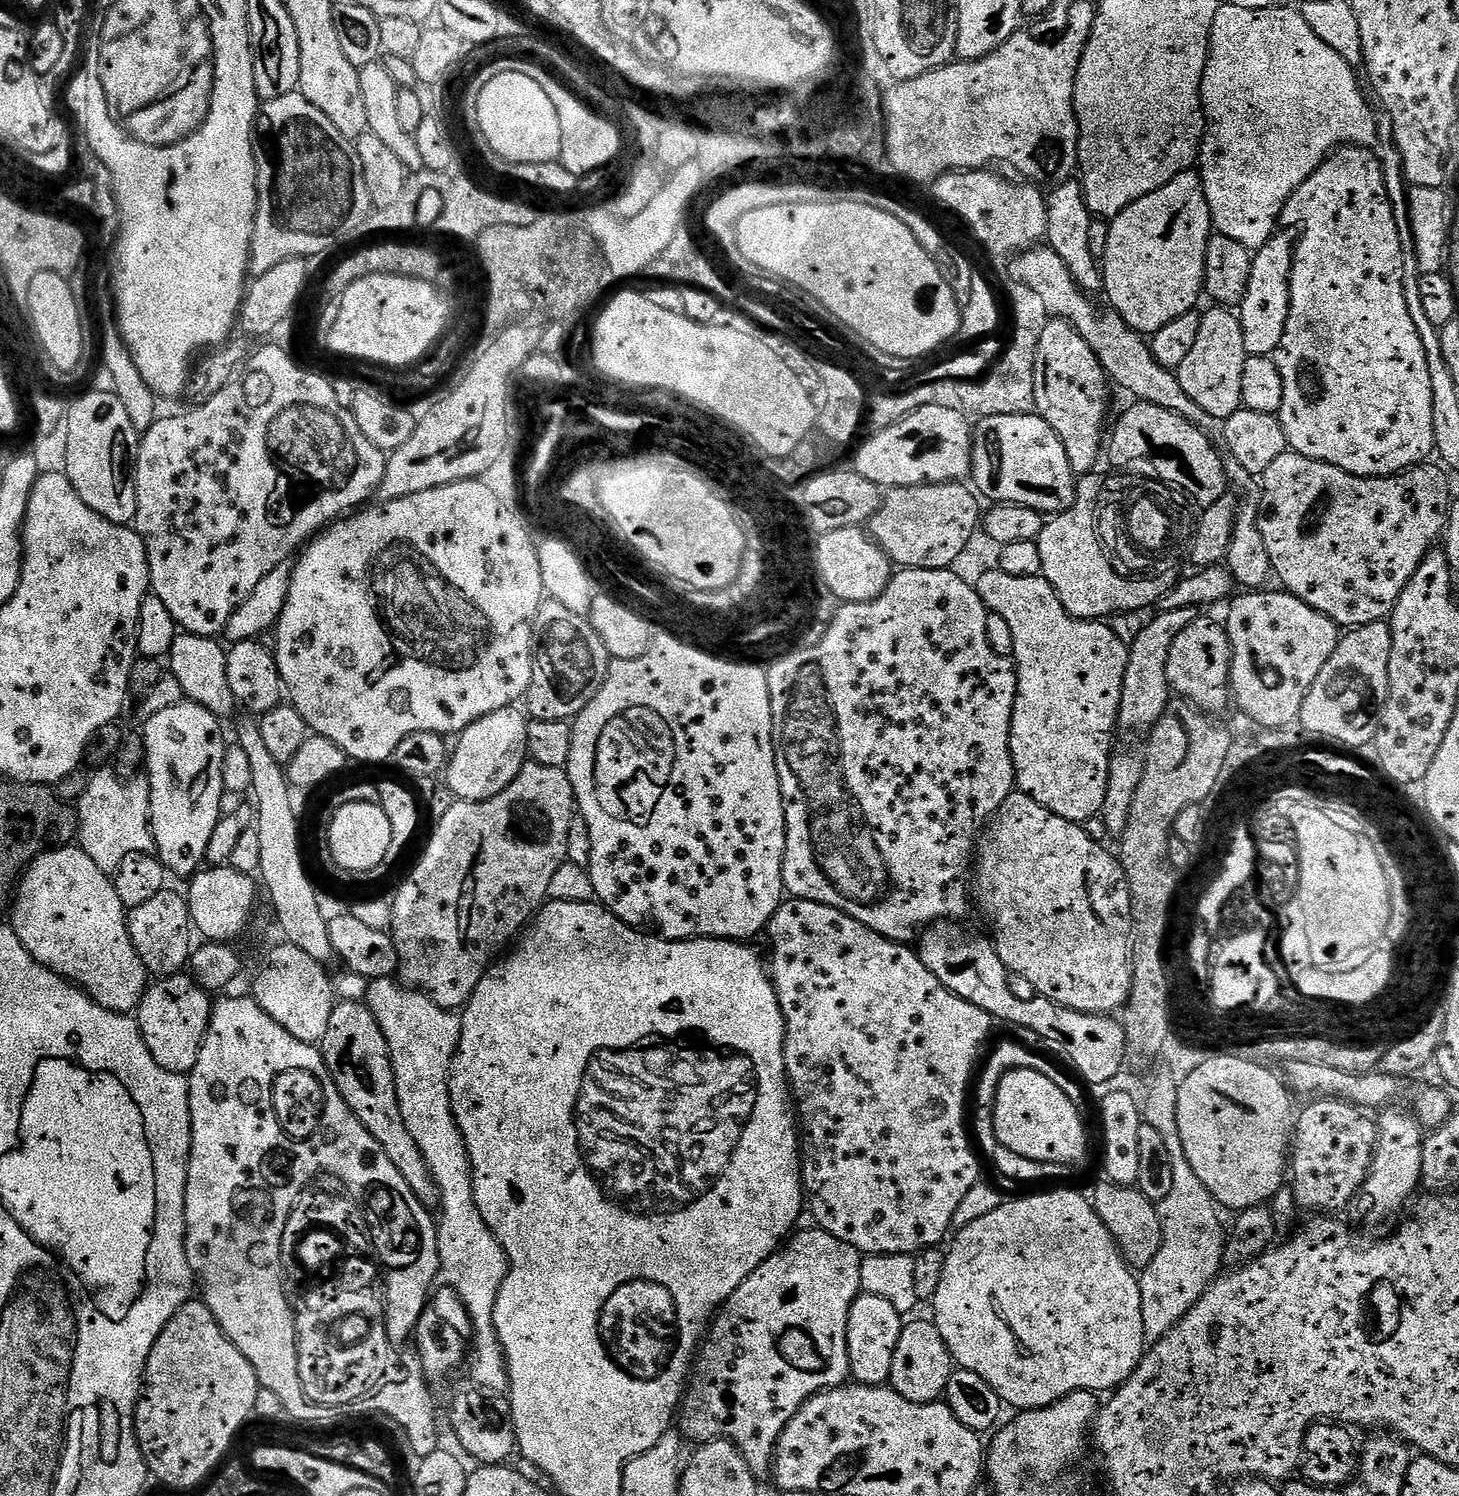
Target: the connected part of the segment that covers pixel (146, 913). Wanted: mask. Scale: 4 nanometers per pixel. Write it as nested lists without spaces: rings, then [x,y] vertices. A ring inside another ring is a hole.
[[[165,890],[154,894],[150,902],[131,909],[127,917],[128,933],[134,942],[134,950],[138,950],[142,962],[153,977],[177,975],[183,969],[180,967],[189,963],[194,951],[194,925],[192,915],[188,913],[188,901],[181,893],[179,896],[176,892]]]

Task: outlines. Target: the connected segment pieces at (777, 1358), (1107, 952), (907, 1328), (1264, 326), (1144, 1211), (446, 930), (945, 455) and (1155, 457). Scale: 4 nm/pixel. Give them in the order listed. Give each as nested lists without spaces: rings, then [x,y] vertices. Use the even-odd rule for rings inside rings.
[[[797,1231],[730,1294],[698,1349],[678,1409],[678,1432],[685,1441],[696,1440],[697,1445],[702,1445],[710,1440],[728,1440],[738,1446],[742,1458],[746,1458],[758,1478],[771,1473],[776,1444],[790,1418],[798,1414],[810,1397],[825,1388],[840,1387],[850,1376],[846,1326],[850,1306],[862,1292],[862,1254],[829,1232],[815,1231]]]
[[[1014,790],[1002,802],[1002,806],[991,817],[978,840],[974,853],[974,896],[980,903],[986,919],[992,923],[991,935],[994,937],[998,957],[1001,958],[1009,972],[1027,978],[1033,984],[1037,997],[1044,997],[1050,1002],[1073,1008],[1076,1011],[1090,1012],[1094,1015],[1116,1014],[1128,1003],[1128,995],[1132,989],[1132,941],[1134,925],[1132,923],[1132,899],[1130,898],[1130,882],[1126,878],[1115,851],[1107,852],[1104,844],[1094,842],[1090,834],[1086,834],[1083,826],[1070,822],[1066,818],[1058,818],[1050,810],[1046,810],[1034,798],[1022,791]]]
[[[928,1318],[905,1323],[894,1350],[894,1366],[890,1366],[890,1387],[910,1402],[935,1404],[943,1397],[953,1371],[952,1355],[935,1323]]]
[[[1283,230],[1277,231],[1261,248],[1255,249],[1250,270],[1250,282],[1246,294],[1238,305],[1238,315],[1244,350],[1248,356],[1272,356],[1282,334],[1286,330],[1286,318],[1290,310],[1290,274],[1292,253],[1296,250],[1297,237]]]
[[[1101,1182],[1093,1192],[1090,1192],[1092,1208],[1102,1218],[1106,1230],[1116,1240],[1124,1260],[1134,1270],[1143,1270],[1154,1262],[1154,1254],[1162,1246],[1162,1226],[1157,1205],[1146,1194],[1142,1194],[1139,1187],[1126,1184],[1110,1184]]]
[[[525,762],[520,773],[514,778],[514,782],[510,782],[510,786],[506,786],[506,790],[502,790],[502,794],[489,800],[456,802],[450,806],[450,810],[446,812],[444,817],[435,821],[436,829],[433,830],[432,837],[429,838],[428,845],[425,846],[424,853],[421,854],[420,861],[416,864],[416,869],[401,882],[396,897],[391,897],[390,900],[392,905],[390,935],[400,959],[398,976],[399,979],[402,978],[409,984],[407,986],[409,989],[427,992],[432,1001],[443,1008],[449,1010],[463,1009],[464,1005],[468,1003],[468,999],[474,994],[478,982],[482,982],[482,978],[488,973],[488,969],[493,963],[492,956],[498,955],[500,951],[503,953],[513,943],[513,941],[511,942],[512,935],[516,931],[519,933],[548,900],[550,881],[553,880],[554,874],[558,871],[558,866],[565,864],[568,859],[566,842],[570,839],[570,822],[576,811],[576,795],[570,786],[570,778],[565,769],[542,766],[535,762]]]
[[[933,402],[930,404],[924,404],[921,408],[916,408],[912,412],[909,412],[906,416],[901,416],[895,422],[889,423],[888,428],[884,428],[881,432],[876,432],[860,449],[856,452],[856,464],[854,464],[854,471],[861,475],[862,478],[868,479],[874,483],[881,490],[887,490],[889,488],[905,488],[906,486],[918,486],[919,484],[951,484],[953,482],[960,482],[965,479],[972,471],[972,433],[973,429],[970,427],[969,417],[965,416],[963,412],[958,410],[950,410],[947,403]]]
[[[1139,402],[1129,403],[1129,408],[1120,416],[1116,429],[1111,429],[1110,439],[1106,444],[1106,458],[1112,462],[1116,470],[1133,476],[1143,476],[1145,480],[1155,480],[1164,486],[1177,484],[1192,500],[1200,503],[1199,507],[1205,509],[1210,507],[1218,498],[1222,498],[1229,491],[1230,481],[1224,475],[1224,460],[1222,456],[1212,449],[1208,441],[1209,433],[1205,429],[1186,422],[1178,414],[1170,410],[1162,410],[1162,406],[1153,404],[1141,404]]]

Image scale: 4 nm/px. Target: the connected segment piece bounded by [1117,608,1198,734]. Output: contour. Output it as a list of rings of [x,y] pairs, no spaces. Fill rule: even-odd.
[[[1183,608],[1169,612],[1157,611],[1156,617],[1145,623],[1143,630],[1137,636],[1132,636],[1126,664],[1126,675],[1123,679],[1122,702],[1119,704],[1117,721],[1121,729],[1147,733],[1155,728],[1156,723],[1165,714],[1170,699],[1168,687],[1168,655],[1170,646],[1174,646],[1174,638],[1190,626],[1198,612],[1196,608]]]

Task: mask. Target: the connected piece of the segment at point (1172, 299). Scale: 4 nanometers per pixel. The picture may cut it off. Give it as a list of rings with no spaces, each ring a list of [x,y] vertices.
[[[1189,170],[1170,178],[1162,190],[1138,198],[1126,210],[1111,217],[1108,229],[1110,238],[1106,242],[1106,254],[1102,257],[1104,274],[1103,295],[1108,295],[1111,307],[1124,321],[1141,334],[1151,334],[1162,330],[1162,326],[1182,318],[1182,314],[1197,307],[1196,299],[1204,288],[1204,259],[1206,246],[1214,235],[1210,206],[1206,202],[1204,183],[1200,181],[1199,171]]]

